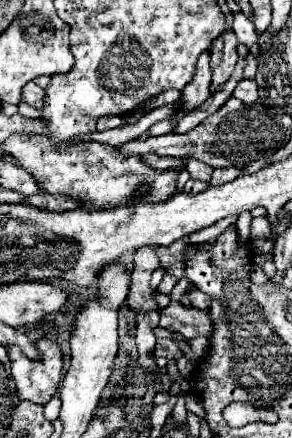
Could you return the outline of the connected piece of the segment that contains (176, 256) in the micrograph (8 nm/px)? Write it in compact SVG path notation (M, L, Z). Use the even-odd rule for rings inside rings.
M184 238L172 242L170 246L156 246L156 256L160 260L160 266L166 274L172 274L176 278L182 278L184 268Z

